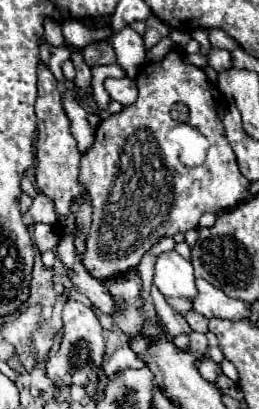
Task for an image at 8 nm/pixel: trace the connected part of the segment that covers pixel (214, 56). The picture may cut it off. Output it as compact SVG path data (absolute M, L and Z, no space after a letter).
M210 48L208 58L210 58L210 66L212 66L212 68L216 68L216 72L226 70L226 68L230 68L230 66L232 66L230 52L228 52L228 50L222 50L222 48Z

